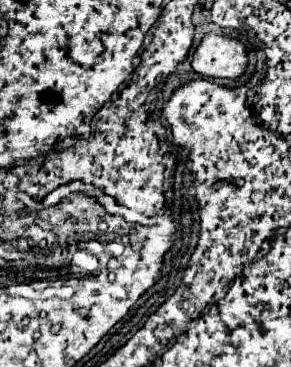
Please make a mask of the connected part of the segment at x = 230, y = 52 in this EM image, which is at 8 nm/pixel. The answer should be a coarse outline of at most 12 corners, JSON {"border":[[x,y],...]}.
{"border":[[208,33],[194,51],[202,77],[240,79],[242,41]]}

